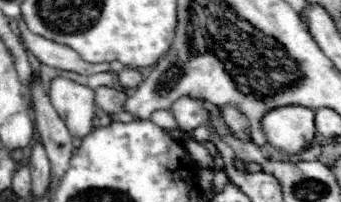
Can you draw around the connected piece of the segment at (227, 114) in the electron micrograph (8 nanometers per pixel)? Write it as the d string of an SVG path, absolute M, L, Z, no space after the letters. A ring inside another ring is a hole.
M223 107L223 117L225 117L225 123L231 127L231 131L235 133L235 137L249 139L249 121L245 119L245 115L241 115L233 107Z

